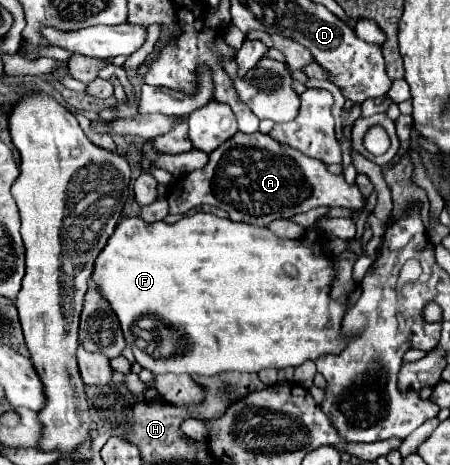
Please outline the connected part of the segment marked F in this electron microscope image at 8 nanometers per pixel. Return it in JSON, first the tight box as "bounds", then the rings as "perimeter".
{"bounds":[91,212,347,376],"perimeter":[[[195,212],[193,216],[183,216],[181,220],[167,224],[167,222],[145,222],[139,216],[129,216],[123,222],[117,224],[115,232],[111,234],[111,240],[107,240],[105,248],[95,260],[95,268],[91,274],[93,288],[99,290],[105,300],[109,300],[111,310],[121,322],[123,336],[127,340],[127,346],[133,350],[135,360],[151,370],[153,374],[201,374],[201,376],[215,376],[225,370],[239,370],[239,372],[259,372],[263,368],[287,368],[287,366],[299,366],[305,360],[315,360],[321,354],[339,352],[343,348],[343,340],[339,340],[341,332],[341,320],[345,314],[345,300],[347,296],[333,300],[329,296],[331,282],[335,278],[333,262],[327,258],[313,256],[311,248],[301,244],[299,240],[287,240],[271,234],[267,228],[233,222],[229,218],[219,218],[215,214],[207,212]]]}

